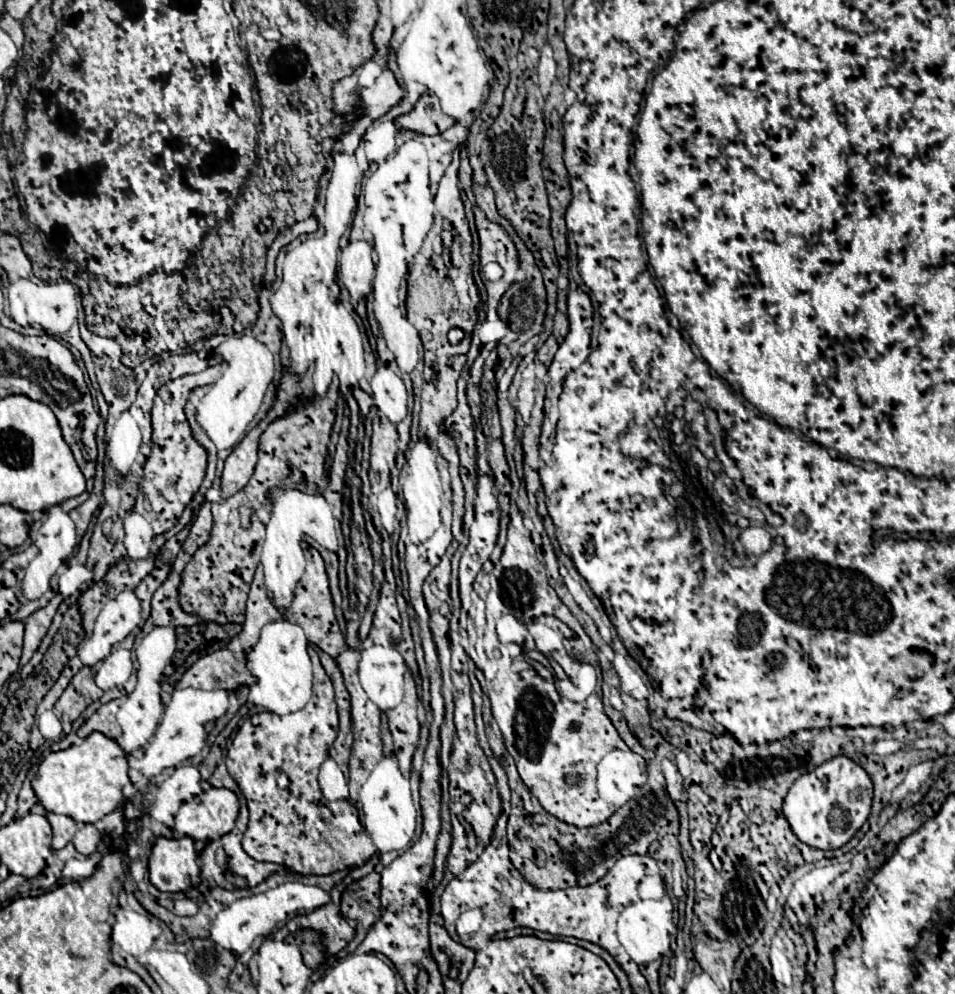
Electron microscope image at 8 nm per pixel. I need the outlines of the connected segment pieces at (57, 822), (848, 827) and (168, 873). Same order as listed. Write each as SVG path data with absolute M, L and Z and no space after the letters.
M47 812L47 820L53 828L53 848L63 848L67 842L71 842L71 838L77 832L77 824L73 818L69 816L59 816L53 812Z
M841 754L795 780L785 796L783 814L801 842L813 848L831 850L847 844L863 826L871 810L871 798L873 784L869 774L851 758Z
M159 836L149 854L149 878L161 892L185 892L199 884L199 866L193 840Z

